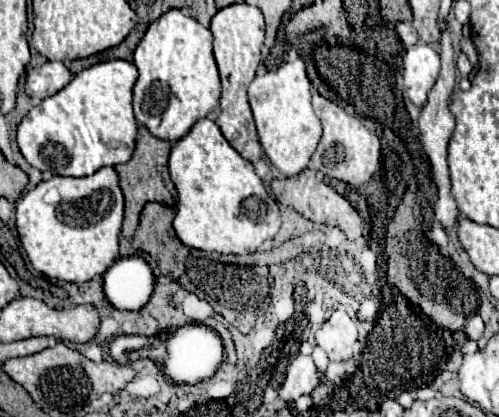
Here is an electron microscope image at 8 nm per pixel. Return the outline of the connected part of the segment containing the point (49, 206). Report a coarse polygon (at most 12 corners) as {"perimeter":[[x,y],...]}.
{"perimeter":[[117,172],[53,176],[17,202],[31,266],[83,284],[119,254]]}

